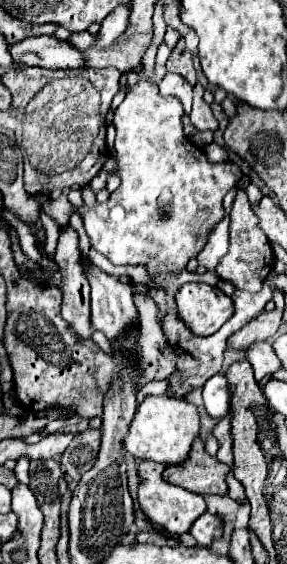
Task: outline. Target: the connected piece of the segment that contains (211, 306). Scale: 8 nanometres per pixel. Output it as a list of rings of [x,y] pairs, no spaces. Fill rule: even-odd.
[[[206,283],[182,285],[176,303],[186,327],[200,337],[216,333],[234,315],[232,297]]]

